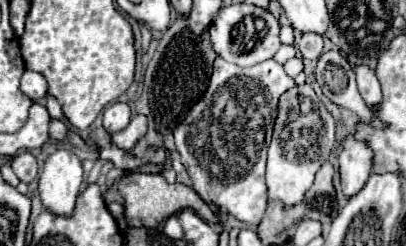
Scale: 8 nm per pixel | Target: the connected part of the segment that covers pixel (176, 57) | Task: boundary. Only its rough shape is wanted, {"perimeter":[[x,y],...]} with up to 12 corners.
{"perimeter":[[182,29],[156,65],[150,109],[168,135],[202,99],[216,53]]}

